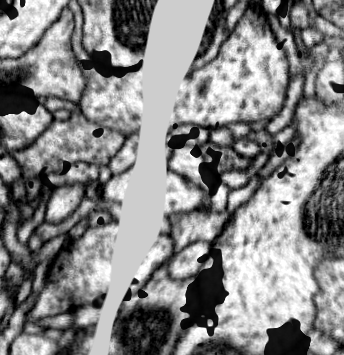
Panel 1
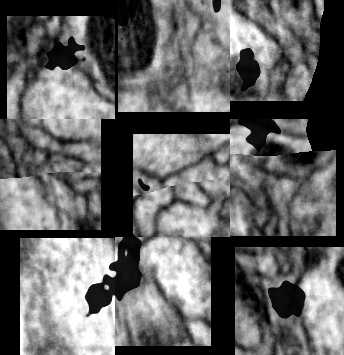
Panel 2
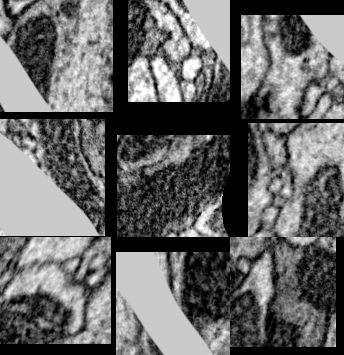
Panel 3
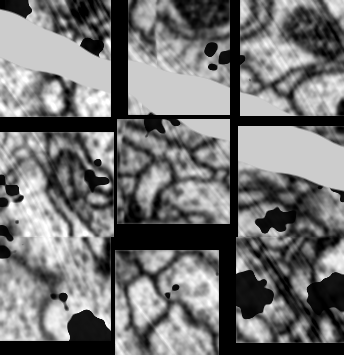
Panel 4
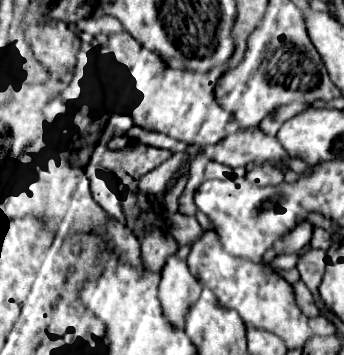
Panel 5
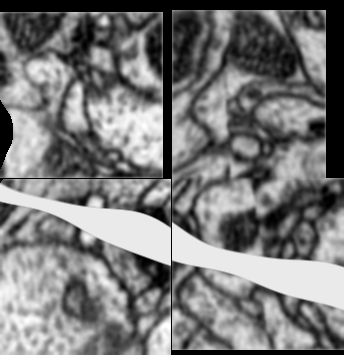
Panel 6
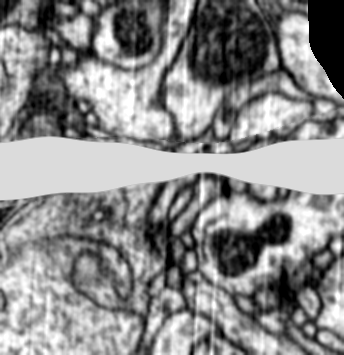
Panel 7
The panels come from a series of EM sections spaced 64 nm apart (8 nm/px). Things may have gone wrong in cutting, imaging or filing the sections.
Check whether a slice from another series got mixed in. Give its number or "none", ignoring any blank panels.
3

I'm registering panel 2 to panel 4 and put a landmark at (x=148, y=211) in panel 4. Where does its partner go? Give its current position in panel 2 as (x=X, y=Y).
(x=149, y=232)

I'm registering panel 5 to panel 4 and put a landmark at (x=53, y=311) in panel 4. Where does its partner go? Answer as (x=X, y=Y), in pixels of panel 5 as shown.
(x=78, y=284)

